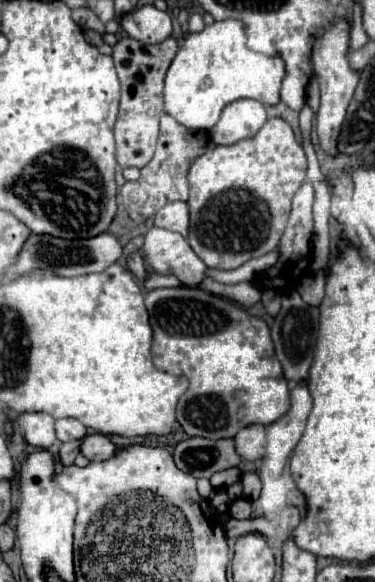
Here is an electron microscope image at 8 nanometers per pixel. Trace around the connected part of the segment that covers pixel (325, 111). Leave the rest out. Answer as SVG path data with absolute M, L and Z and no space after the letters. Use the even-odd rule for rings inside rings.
M345 20L331 24L325 34L317 40L315 50L313 50L313 68L315 68L315 78L321 86L321 106L317 110L317 134L319 134L319 144L329 156L337 156L337 138L341 134L341 126L345 120L347 106L353 98L353 92L359 82L359 72L351 70L349 60L347 60L347 50L349 50L349 24Z

